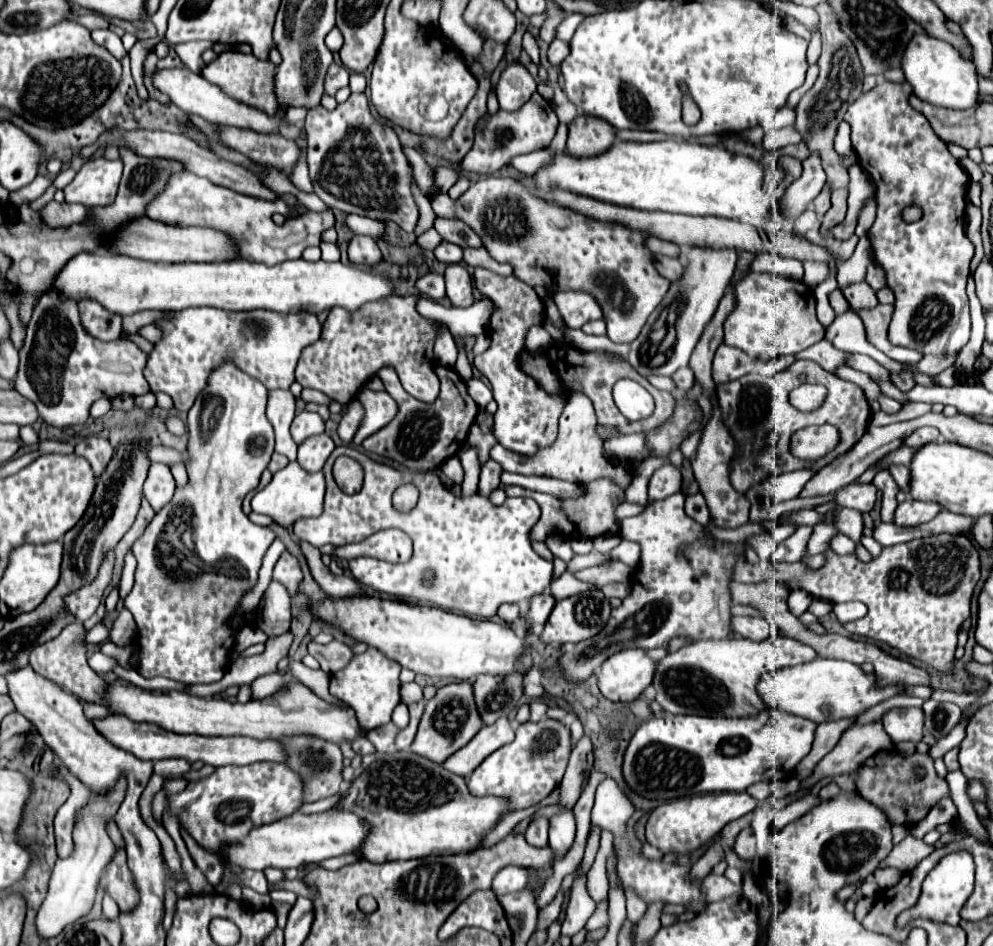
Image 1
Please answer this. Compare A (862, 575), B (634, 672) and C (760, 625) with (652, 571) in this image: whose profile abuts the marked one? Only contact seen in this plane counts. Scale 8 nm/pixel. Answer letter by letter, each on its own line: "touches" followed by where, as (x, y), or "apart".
A: touches (734, 563)
B: touches (620, 650)
C: touches (729, 625)

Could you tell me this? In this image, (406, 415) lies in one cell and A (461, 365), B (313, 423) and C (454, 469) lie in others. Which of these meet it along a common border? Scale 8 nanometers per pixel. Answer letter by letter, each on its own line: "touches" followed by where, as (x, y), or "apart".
A: touches (459, 375)
B: apart
C: touches (447, 460)

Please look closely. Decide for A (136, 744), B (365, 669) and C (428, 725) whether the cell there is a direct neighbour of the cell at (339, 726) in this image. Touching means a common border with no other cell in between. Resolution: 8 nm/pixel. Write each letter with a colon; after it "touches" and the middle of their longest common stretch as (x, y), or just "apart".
A: touches (193, 734)
B: touches (355, 715)
C: apart

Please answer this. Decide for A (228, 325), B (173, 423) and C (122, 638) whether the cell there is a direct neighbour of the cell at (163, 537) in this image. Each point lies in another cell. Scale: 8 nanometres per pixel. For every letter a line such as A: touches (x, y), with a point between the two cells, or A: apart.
A: touches (215, 368)
B: touches (186, 425)
C: touches (134, 622)

